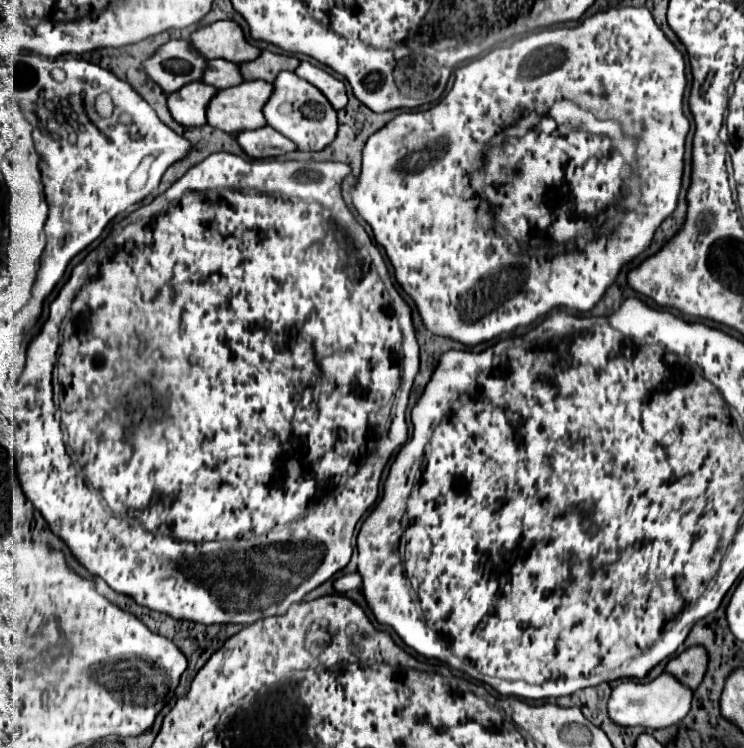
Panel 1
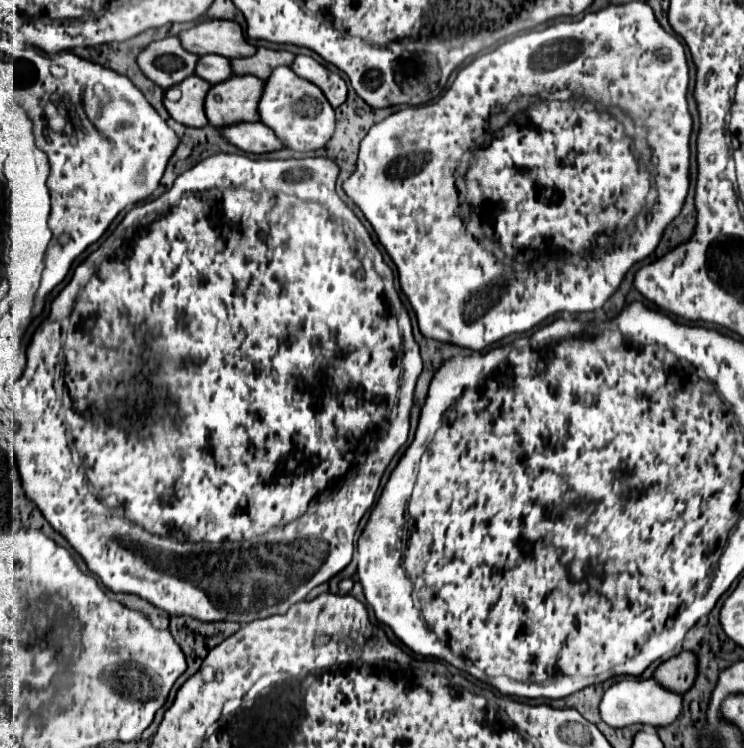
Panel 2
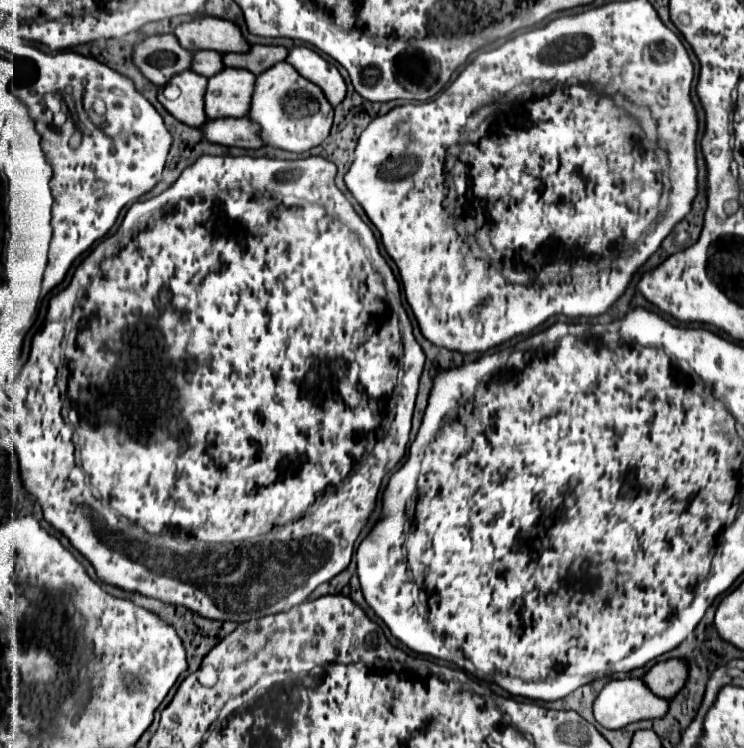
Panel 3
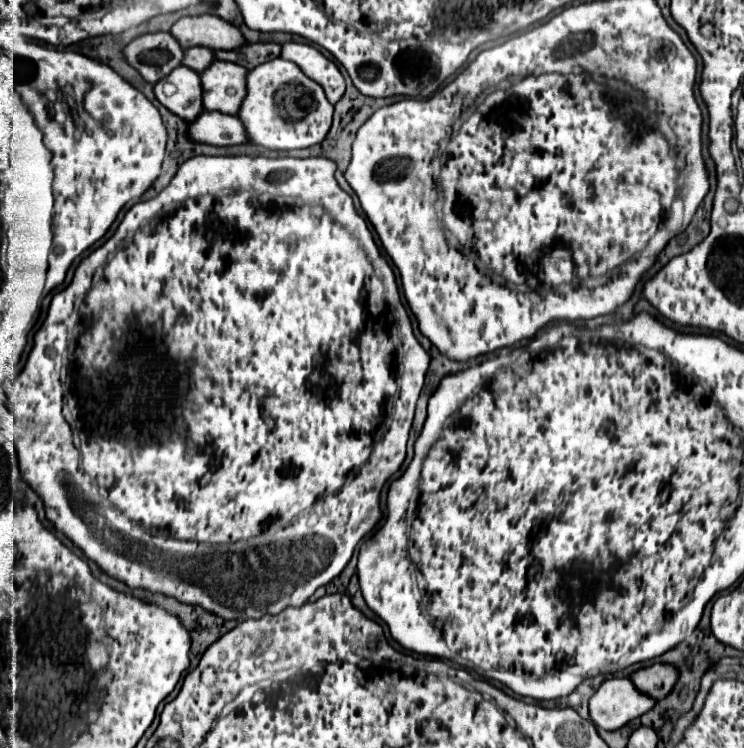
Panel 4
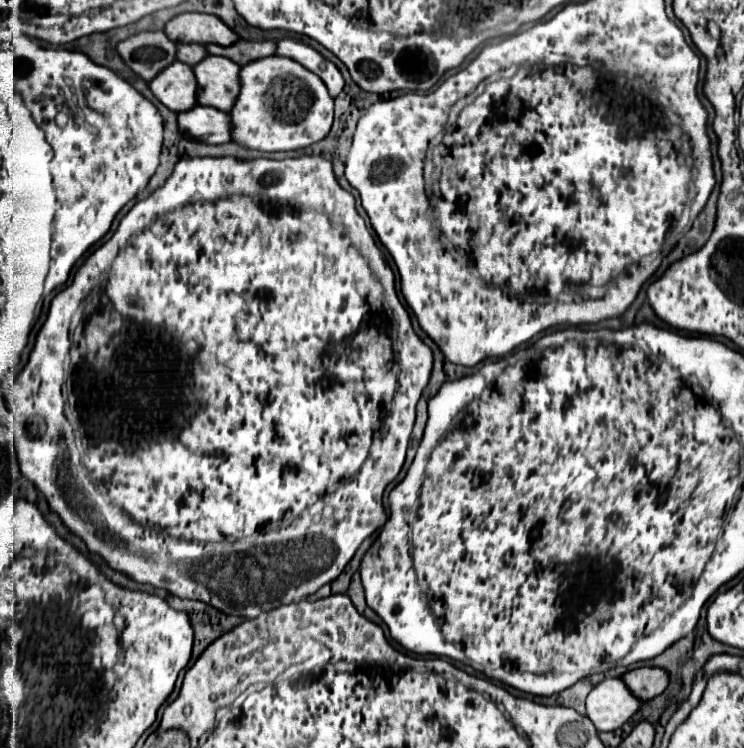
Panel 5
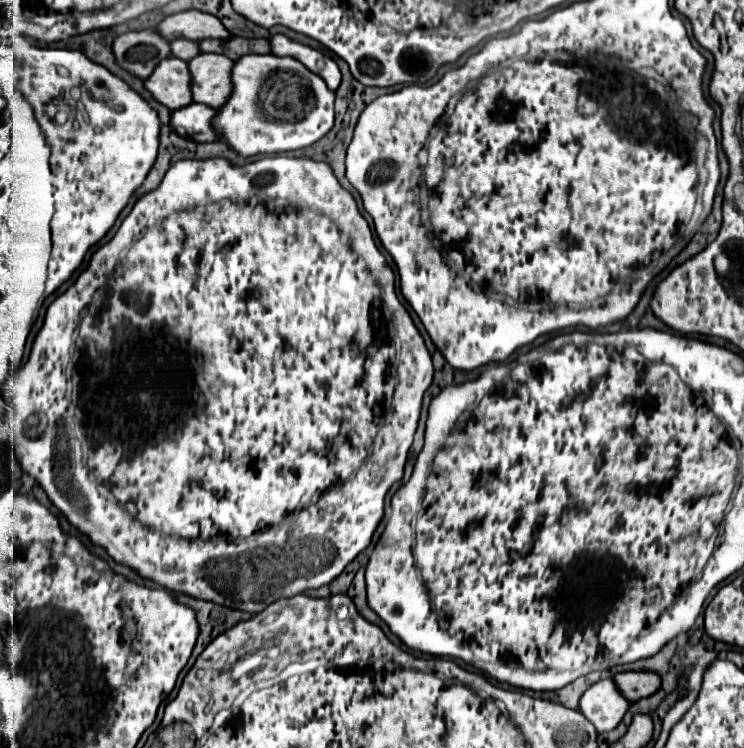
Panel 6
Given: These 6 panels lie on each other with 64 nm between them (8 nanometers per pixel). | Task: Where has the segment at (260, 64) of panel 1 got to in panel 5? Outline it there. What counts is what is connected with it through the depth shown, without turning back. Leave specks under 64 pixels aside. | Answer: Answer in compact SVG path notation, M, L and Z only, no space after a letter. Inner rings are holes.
M238 40L232 46L218 46L218 44L206 44L208 54L214 56L226 56L236 64L246 64L252 58L264 58L272 56L276 52L274 42L248 42L248 40Z

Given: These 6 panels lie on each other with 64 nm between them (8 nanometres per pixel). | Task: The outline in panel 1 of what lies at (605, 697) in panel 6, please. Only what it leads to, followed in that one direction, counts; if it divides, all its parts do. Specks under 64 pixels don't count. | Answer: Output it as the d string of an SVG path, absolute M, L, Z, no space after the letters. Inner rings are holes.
M662 674L650 682L624 680L612 690L606 710L608 710L610 720L618 726L642 726L642 728L658 730L658 728L668 728L680 722L688 714L690 700L692 700L692 690L684 688L672 676Z

